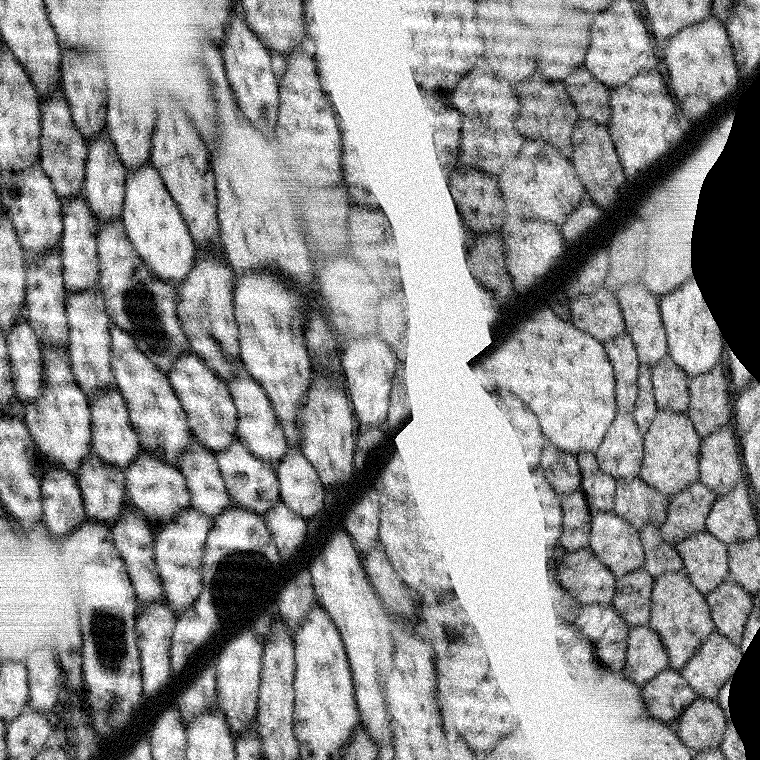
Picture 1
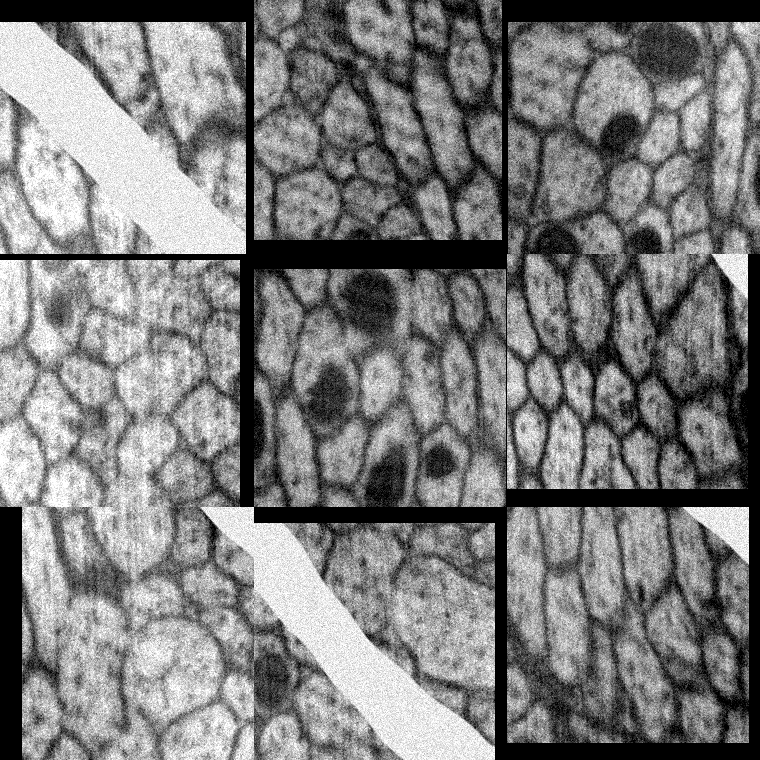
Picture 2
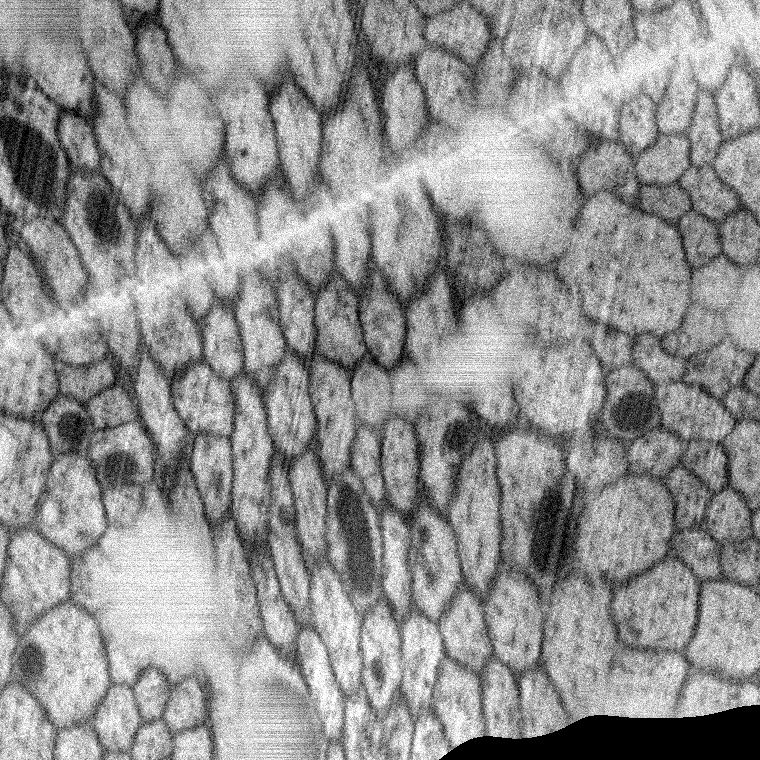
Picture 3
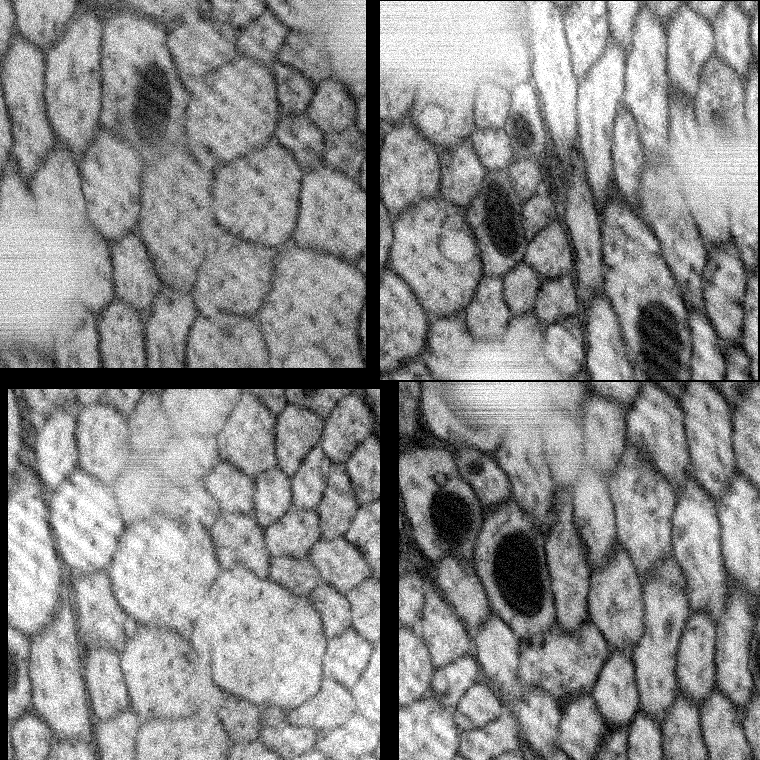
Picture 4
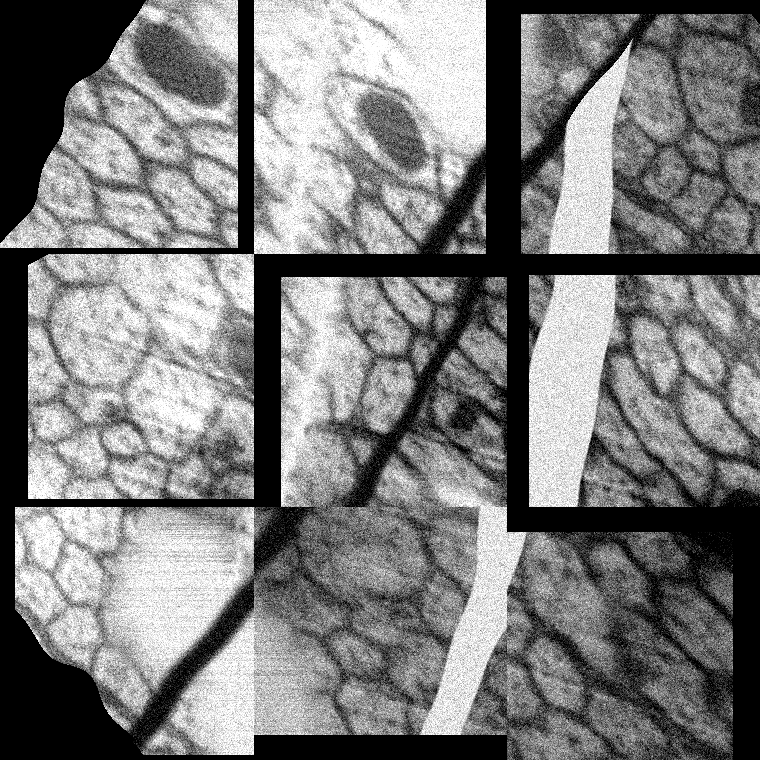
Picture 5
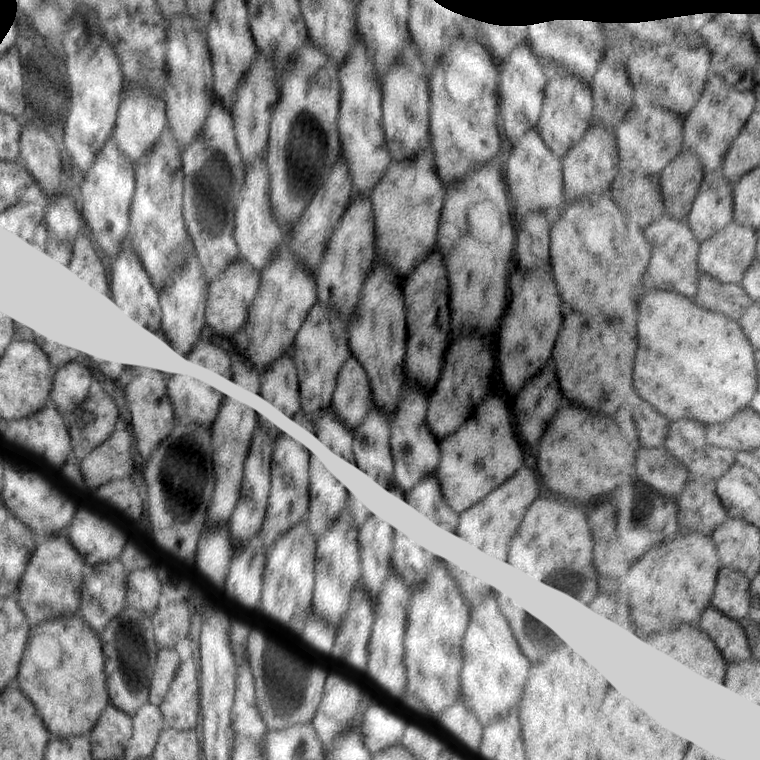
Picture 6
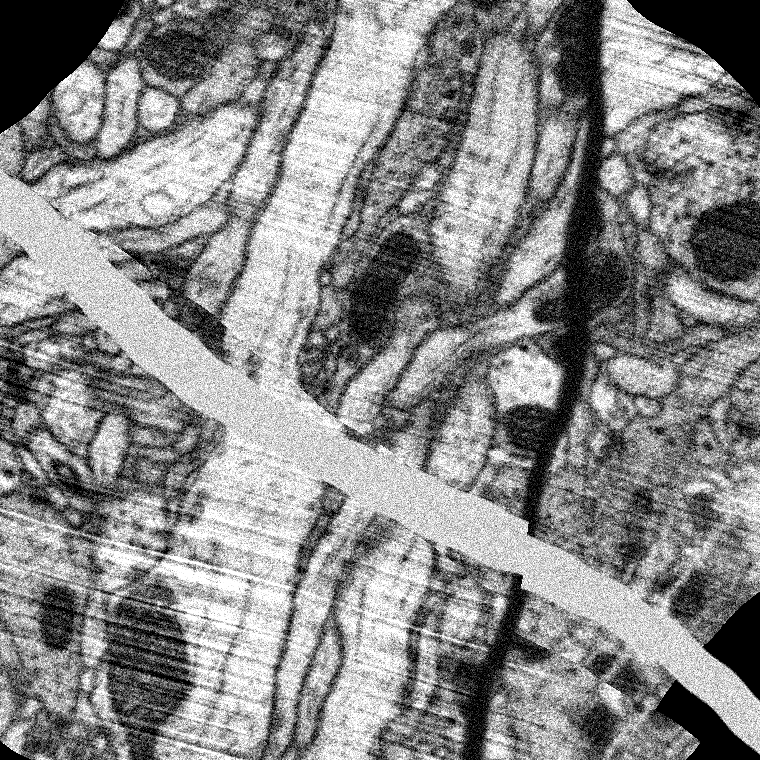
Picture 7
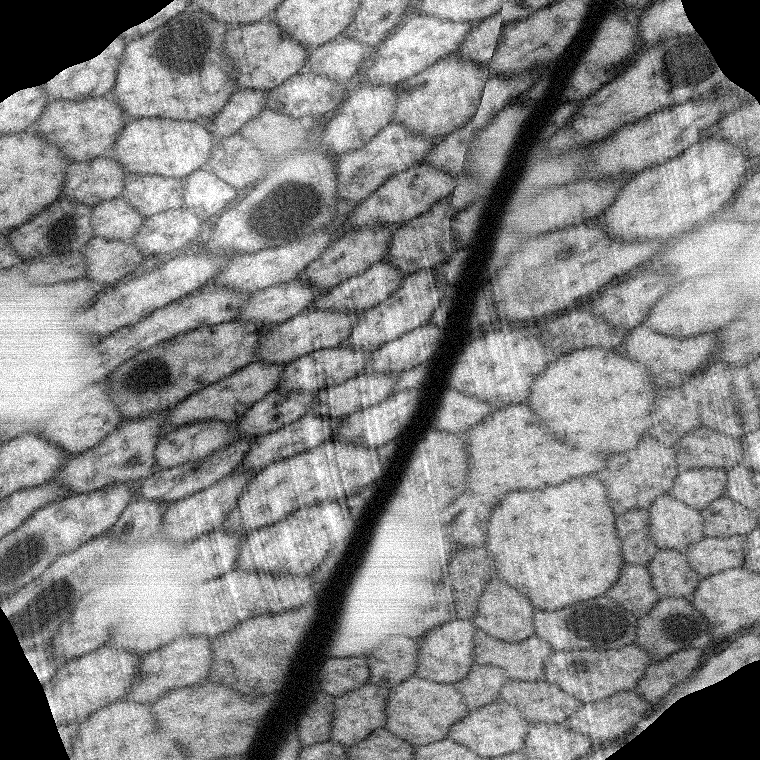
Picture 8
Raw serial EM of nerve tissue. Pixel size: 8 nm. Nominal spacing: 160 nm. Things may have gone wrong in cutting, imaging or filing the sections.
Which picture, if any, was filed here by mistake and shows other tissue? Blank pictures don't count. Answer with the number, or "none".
7

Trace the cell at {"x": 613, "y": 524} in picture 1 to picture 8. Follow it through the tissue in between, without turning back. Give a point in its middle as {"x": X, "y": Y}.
{"x": 447, "y": 657}

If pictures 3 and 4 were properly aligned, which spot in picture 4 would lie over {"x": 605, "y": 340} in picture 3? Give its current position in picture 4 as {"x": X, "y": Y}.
{"x": 236, "y": 722}

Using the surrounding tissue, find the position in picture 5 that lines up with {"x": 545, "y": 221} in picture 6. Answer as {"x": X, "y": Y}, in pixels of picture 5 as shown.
{"x": 451, "y": 551}

